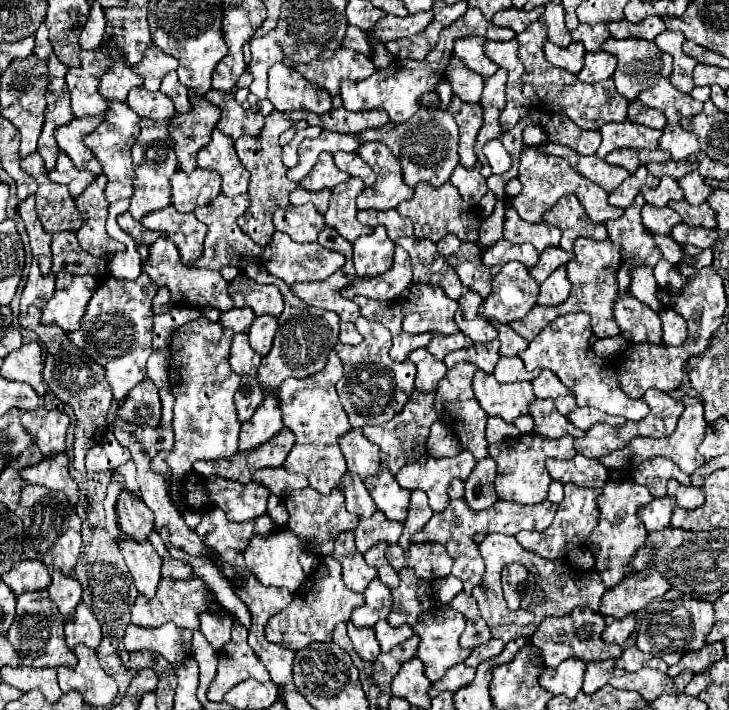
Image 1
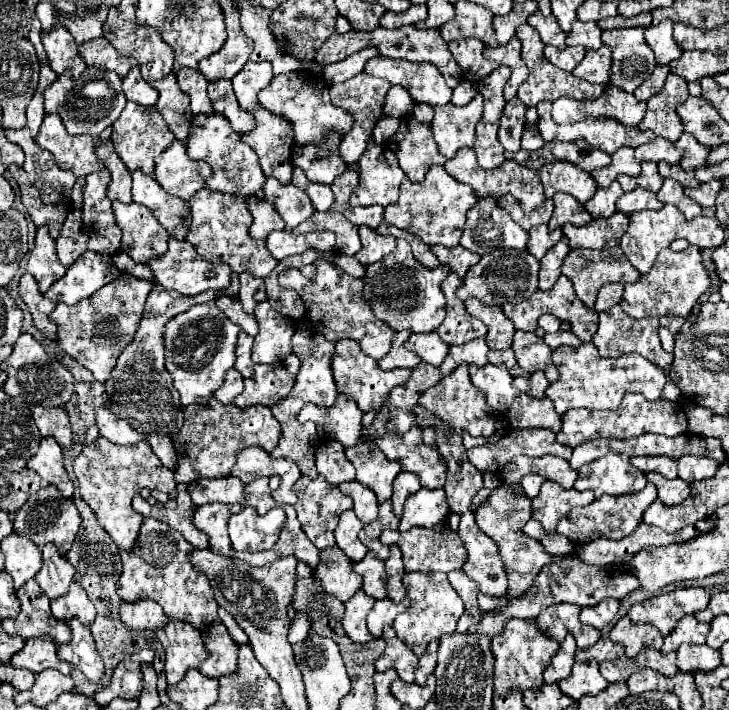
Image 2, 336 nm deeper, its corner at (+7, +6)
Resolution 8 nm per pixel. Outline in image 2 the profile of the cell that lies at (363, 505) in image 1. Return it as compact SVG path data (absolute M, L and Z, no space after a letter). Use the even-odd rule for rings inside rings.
M328 441L316 449L316 467L318 473L332 485L340 485L344 481L354 481L356 471L352 463L344 455L344 447L338 441Z

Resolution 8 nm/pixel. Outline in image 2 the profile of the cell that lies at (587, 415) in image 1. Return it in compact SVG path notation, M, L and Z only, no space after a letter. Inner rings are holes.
M592 343L580 347L558 347L554 349L554 365L560 373L558 381L550 383L546 397L552 399L558 415L564 415L572 407L584 409L616 409L626 393L640 393L646 399L654 401L660 397L662 387L666 385L666 375L660 367L652 365L636 353L622 355L618 359L604 359L598 355Z

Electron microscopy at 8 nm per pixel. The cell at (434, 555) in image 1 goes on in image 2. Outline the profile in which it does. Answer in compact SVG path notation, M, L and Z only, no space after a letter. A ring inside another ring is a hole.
M442 521L440 525L434 525L432 529L424 529L424 527L412 527L408 531L384 529L380 539L382 539L384 545L398 545L400 547L406 571L418 571L418 573L442 571L442 573L450 573L454 569L462 569L462 565L466 561L464 543L460 541L458 533L450 529L448 521Z

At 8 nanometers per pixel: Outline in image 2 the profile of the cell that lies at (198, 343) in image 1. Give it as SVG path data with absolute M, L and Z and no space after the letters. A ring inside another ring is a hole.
M216 301L200 303L180 313L174 321L168 321L164 329L166 339L166 369L174 377L174 387L182 397L182 405L196 401L206 403L216 389L220 389L226 371L234 365L234 347L240 327L236 327L220 309Z

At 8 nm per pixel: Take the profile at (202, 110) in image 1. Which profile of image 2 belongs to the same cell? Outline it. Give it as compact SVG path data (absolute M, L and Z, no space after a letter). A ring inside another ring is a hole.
M180 69L180 73L176 73L176 77L178 77L180 89L190 95L192 115L194 117L200 113L212 115L214 109L212 109L208 93L206 93L206 85L208 85L206 77L198 69Z

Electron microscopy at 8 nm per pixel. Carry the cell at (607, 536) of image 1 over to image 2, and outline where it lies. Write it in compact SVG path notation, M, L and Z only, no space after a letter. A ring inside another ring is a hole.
M606 455L598 461L592 461L588 465L584 465L578 471L578 479L574 483L576 491L586 491L590 489L596 497L602 497L604 493L608 495L624 495L624 493L638 493L646 487L646 477L644 473L640 473L636 467L630 465L630 457L628 455Z

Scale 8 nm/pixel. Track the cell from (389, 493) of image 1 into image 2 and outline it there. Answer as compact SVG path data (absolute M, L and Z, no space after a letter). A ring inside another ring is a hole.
M360 439L352 449L346 449L346 457L356 469L356 481L368 485L380 503L392 497L392 481L402 471L400 463L390 461L374 441L364 439Z

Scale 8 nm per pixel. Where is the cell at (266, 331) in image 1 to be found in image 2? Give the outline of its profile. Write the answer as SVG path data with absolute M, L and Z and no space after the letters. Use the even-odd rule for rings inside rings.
M266 301L256 305L254 317L260 325L252 349L254 363L282 363L292 353L290 337L296 331L294 321L276 313Z

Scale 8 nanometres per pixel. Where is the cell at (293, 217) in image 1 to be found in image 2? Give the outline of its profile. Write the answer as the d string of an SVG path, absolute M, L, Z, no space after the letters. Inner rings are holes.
M266 179L264 199L274 205L280 217L286 221L286 231L292 231L298 223L306 221L316 209L308 197L308 193L300 191L292 183L280 185L276 179Z

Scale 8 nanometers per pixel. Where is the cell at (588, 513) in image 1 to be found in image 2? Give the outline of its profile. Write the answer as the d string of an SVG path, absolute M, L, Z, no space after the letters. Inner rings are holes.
M544 481L540 495L532 501L532 519L540 521L546 531L556 531L558 521L574 507L588 505L594 501L592 491L576 491L562 489L554 481Z

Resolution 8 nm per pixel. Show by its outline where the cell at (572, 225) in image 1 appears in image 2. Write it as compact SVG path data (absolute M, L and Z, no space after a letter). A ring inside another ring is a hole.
M556 193L556 197L552 197L552 201L554 201L554 213L550 217L548 229L562 227L564 223L572 223L572 225L580 227L580 225L586 225L592 221L592 217L588 217L588 211L584 209L584 205L568 193Z

